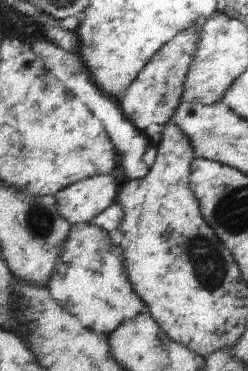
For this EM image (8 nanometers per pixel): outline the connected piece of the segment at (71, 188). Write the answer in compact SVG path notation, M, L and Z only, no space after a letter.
M109 173L72 183L54 193L56 210L67 223L89 223L116 201L119 181Z

